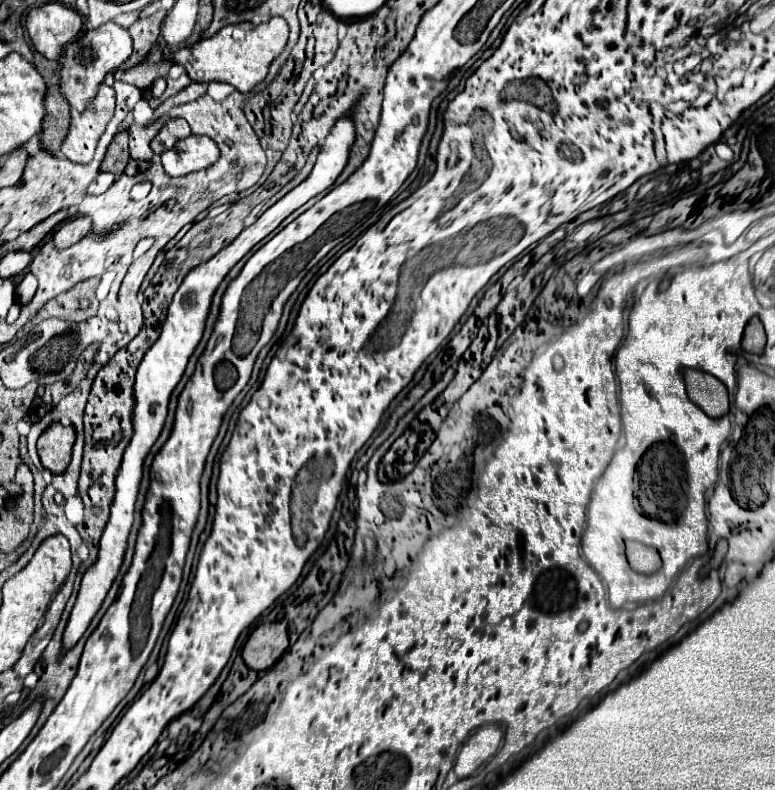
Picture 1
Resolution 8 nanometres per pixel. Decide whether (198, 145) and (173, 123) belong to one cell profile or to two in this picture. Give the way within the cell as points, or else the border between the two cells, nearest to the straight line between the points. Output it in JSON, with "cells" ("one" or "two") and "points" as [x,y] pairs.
{"cells":"two","points":[[159,157],[166,150],[173,148],[178,140],[183,140],[193,133]]}

